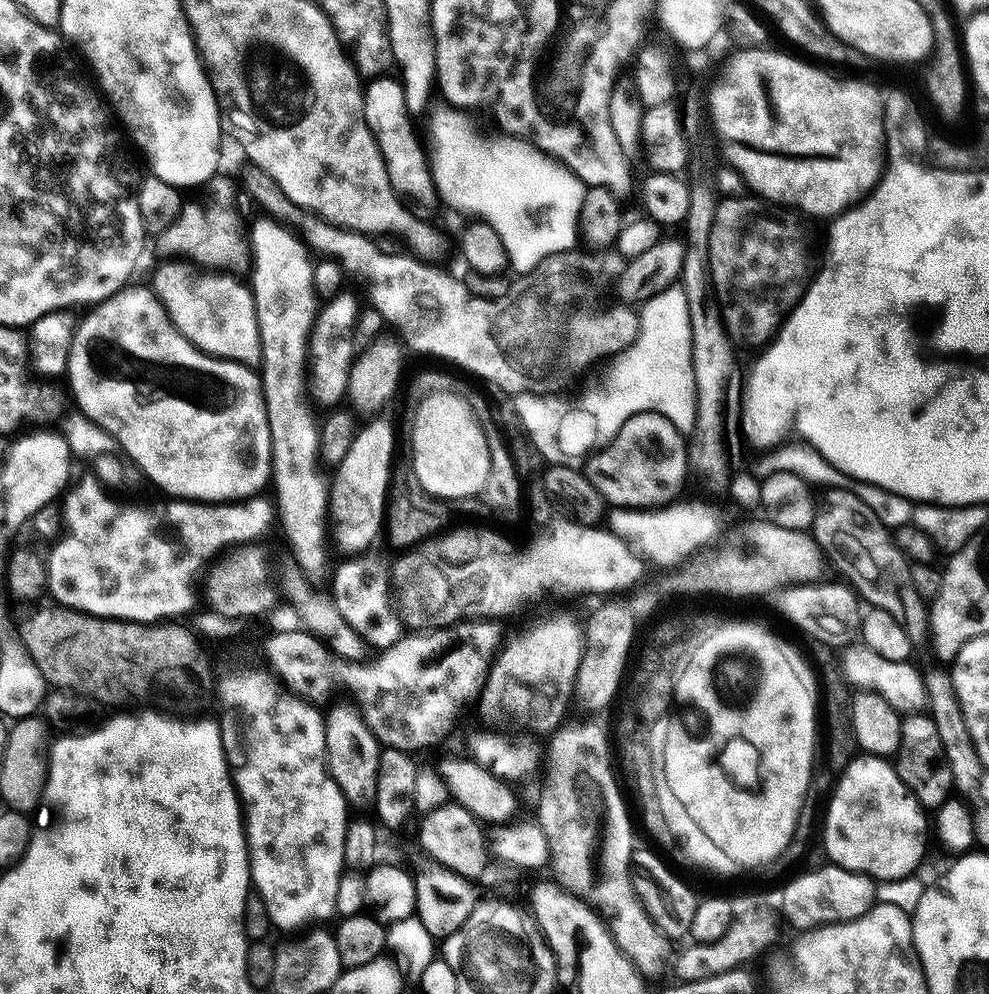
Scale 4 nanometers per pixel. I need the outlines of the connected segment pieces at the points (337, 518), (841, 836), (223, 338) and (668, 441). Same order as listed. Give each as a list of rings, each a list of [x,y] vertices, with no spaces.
[[[372,420],[368,425],[361,427],[356,433],[354,442],[350,446],[350,451],[346,453],[346,458],[335,465],[333,475],[330,480],[330,532],[334,537],[334,544],[344,551],[344,554],[363,553],[376,538],[381,535],[385,527],[385,507],[390,495],[388,479],[392,476],[392,451],[396,448],[396,432],[392,429],[392,424],[388,420]]]
[[[856,754],[848,764],[843,765],[840,781],[836,784],[836,789],[832,792],[832,801],[828,804],[828,813],[824,816],[824,848],[828,851],[828,856],[833,865],[838,868],[845,868],[851,872],[860,872],[863,876],[871,876],[877,882],[885,880],[901,880],[903,876],[913,875],[920,864],[920,859],[924,856],[924,843],[928,840],[928,828],[930,832],[930,820],[924,816],[926,810],[918,802],[918,798],[914,798],[914,794],[910,794],[908,787],[902,782],[902,778],[898,778],[895,767],[883,756],[870,756],[867,754]]]
[[[196,266],[193,269],[192,281],[189,284],[168,284],[172,276],[166,272],[162,276],[166,284],[160,284],[154,288],[156,299],[168,312],[169,320],[194,347],[205,352],[207,356],[216,356],[220,360],[233,360],[249,366],[259,365],[260,331],[251,287],[245,281],[243,284],[242,281],[235,280],[232,274],[221,274],[204,266]]]
[[[640,412],[637,416],[631,416],[615,429],[612,438],[601,452],[593,451],[586,460],[588,480],[600,491],[609,505],[616,508],[659,508],[673,503],[683,493],[680,491],[684,488],[684,479],[690,475],[689,445],[686,443],[685,433],[679,432],[662,414]]]

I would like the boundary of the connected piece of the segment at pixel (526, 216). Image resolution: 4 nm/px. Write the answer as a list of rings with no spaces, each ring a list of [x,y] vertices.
[[[440,106],[432,116],[432,148],[430,144],[432,178],[441,199],[460,212],[470,212],[470,216],[479,218],[494,226],[502,246],[508,251],[508,263],[511,271],[523,274],[530,271],[547,256],[559,252],[570,252],[578,244],[578,225],[586,185],[575,174],[561,166],[551,156],[532,147],[527,139],[499,138],[483,140],[476,133],[467,115],[451,106]]]

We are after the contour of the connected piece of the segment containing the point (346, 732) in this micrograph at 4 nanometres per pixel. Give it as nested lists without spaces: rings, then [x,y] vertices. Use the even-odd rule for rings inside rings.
[[[355,703],[336,704],[324,717],[324,754],[328,758],[328,772],[342,790],[349,805],[356,806],[363,800],[371,801],[376,795],[378,758],[381,743],[373,734]]]

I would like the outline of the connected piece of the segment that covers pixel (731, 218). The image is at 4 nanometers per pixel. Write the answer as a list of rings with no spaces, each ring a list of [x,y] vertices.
[[[755,194],[730,196],[719,201],[710,226],[709,248],[714,250],[709,250],[708,278],[711,293],[720,309],[721,322],[733,345],[748,343],[760,346],[773,339],[784,317],[800,303],[810,283],[810,271],[808,244],[804,241],[804,228],[799,218],[795,211],[784,206],[773,207]]]

